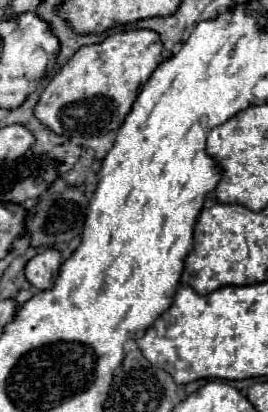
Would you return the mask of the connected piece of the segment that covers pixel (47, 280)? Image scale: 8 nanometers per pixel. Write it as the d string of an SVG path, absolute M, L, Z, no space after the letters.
M48 248L40 254L36 254L28 264L26 264L26 278L36 290L48 290L52 288L58 270L62 264L62 254L56 248Z

